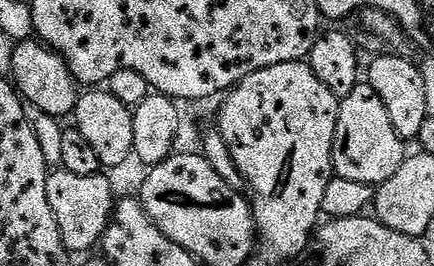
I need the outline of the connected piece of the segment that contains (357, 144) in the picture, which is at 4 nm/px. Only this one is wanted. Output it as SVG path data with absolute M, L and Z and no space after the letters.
M359 84L348 92L346 98L338 104L338 119L336 120L336 136L332 144L334 157L334 172L344 180L356 180L356 184L368 184L375 188L384 180L396 176L396 168L408 157L404 140L392 128L392 120L388 111L380 101L380 96L368 84Z

